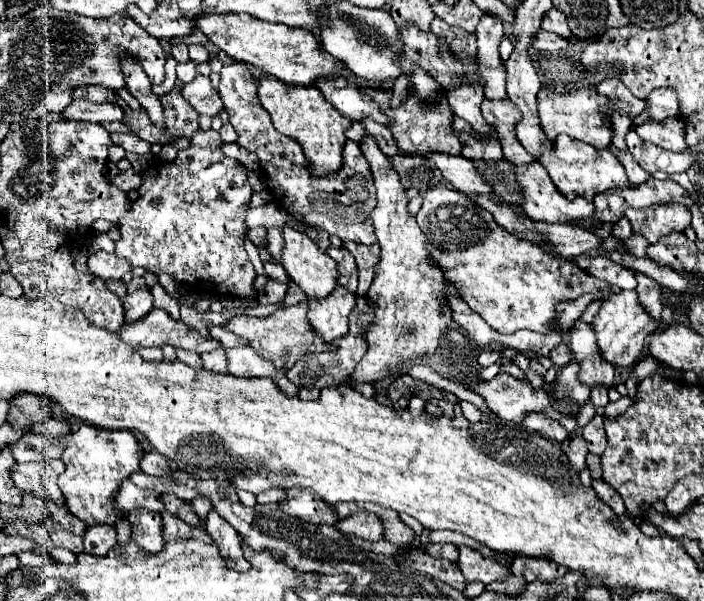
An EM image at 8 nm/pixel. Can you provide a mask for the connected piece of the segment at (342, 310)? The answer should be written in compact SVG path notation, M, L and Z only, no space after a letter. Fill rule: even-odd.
M337 286L327 298L323 300L309 300L307 320L311 330L319 334L325 342L333 342L335 338L349 334L347 316L355 306L355 294Z

